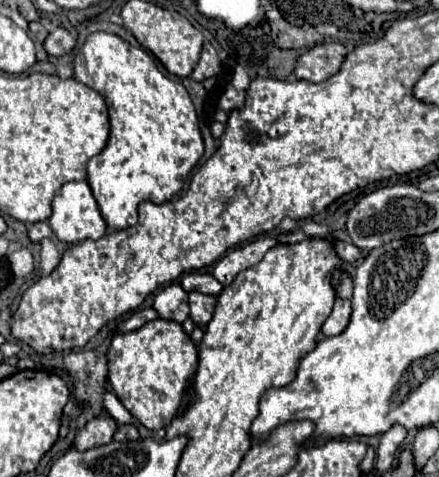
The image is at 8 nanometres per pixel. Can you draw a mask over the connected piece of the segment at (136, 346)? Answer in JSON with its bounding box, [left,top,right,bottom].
[107,319,197,431]

